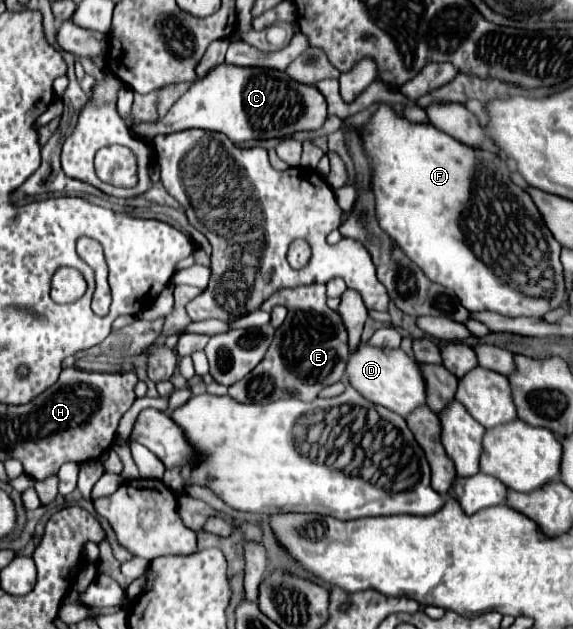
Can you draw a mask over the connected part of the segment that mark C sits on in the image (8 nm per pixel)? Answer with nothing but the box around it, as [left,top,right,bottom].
[155,63,327,145]

